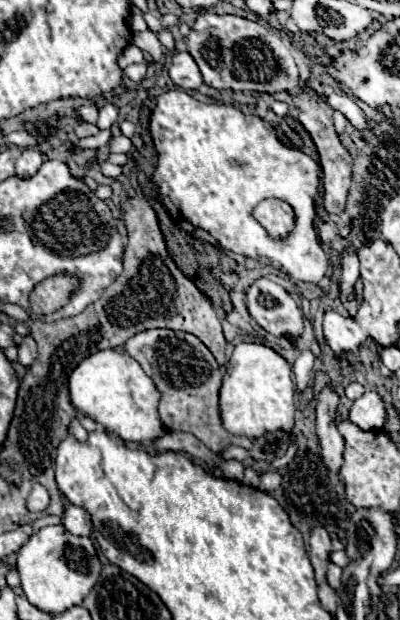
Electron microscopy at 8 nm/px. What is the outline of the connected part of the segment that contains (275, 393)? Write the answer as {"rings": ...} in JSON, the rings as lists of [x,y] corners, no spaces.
{"rings":[[[238,343],[226,363],[226,373],[220,389],[220,415],[224,427],[234,435],[260,437],[268,431],[294,427],[294,381],[290,363],[272,347],[262,343]]]}

